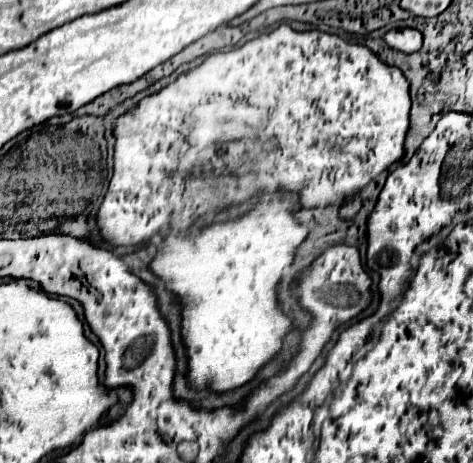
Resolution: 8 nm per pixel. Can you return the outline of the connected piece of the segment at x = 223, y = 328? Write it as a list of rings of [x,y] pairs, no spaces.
[[[262,200],[248,214],[236,220],[214,222],[202,230],[184,232],[182,236],[170,234],[162,240],[148,268],[166,282],[166,288],[182,306],[180,336],[186,348],[192,390],[208,390],[212,394],[234,392],[250,384],[258,370],[270,364],[270,360],[282,352],[283,337],[298,327],[278,306],[276,288],[284,276],[286,266],[294,262],[298,246],[306,238],[308,228],[298,224],[294,214],[280,200]]]

